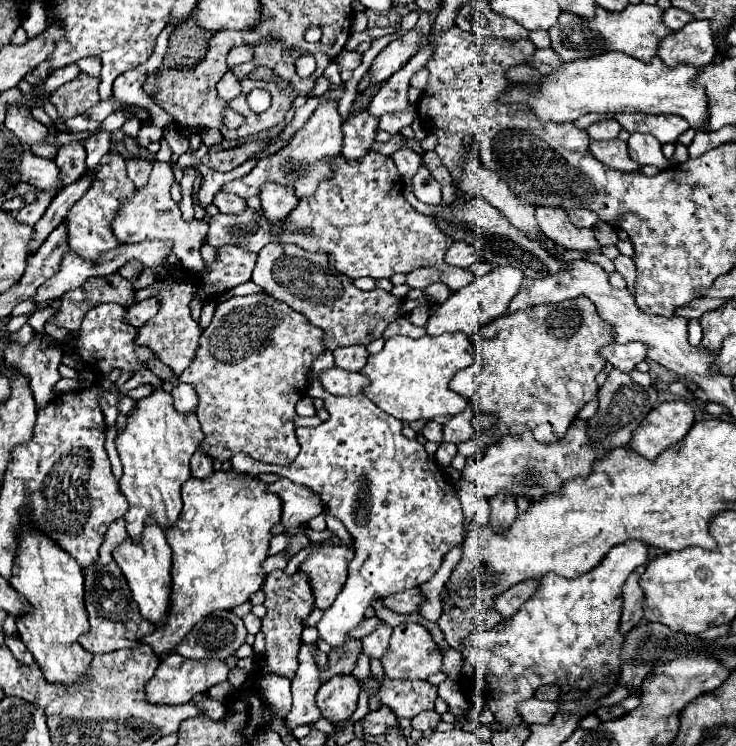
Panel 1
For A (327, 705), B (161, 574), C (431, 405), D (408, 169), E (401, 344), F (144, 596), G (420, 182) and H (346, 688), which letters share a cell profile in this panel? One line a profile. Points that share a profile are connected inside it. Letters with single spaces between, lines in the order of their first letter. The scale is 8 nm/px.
A H
B F
C E
D
G

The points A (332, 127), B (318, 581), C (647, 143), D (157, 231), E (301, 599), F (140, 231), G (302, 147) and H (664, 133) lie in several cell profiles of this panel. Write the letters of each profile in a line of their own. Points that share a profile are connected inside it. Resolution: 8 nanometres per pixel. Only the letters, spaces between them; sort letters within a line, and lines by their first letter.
A G
B
C
D F
E
H

